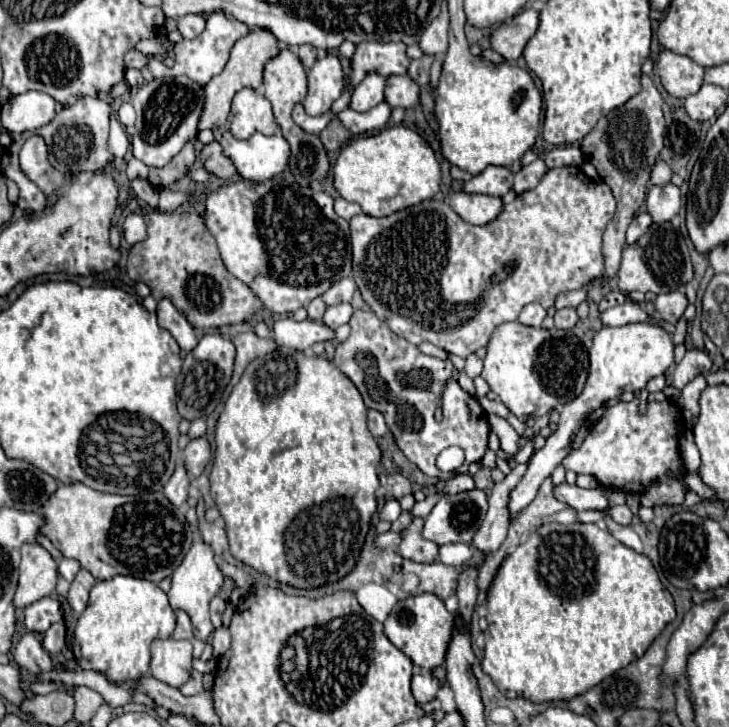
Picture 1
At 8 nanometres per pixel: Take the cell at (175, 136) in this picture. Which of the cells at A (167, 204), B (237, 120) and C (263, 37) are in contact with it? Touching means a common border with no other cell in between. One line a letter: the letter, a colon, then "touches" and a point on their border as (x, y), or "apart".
A: apart
B: apart
C: touches (202, 109)

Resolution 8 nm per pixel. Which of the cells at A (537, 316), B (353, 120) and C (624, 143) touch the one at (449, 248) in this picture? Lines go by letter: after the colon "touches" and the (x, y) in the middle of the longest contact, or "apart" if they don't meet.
A: touches (530, 303)
B: apart
C: touches (607, 224)

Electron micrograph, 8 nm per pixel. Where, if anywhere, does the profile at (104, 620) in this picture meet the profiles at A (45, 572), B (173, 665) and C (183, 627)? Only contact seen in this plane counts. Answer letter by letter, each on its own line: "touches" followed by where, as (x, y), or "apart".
A: apart
B: touches (150, 650)
C: touches (175, 623)

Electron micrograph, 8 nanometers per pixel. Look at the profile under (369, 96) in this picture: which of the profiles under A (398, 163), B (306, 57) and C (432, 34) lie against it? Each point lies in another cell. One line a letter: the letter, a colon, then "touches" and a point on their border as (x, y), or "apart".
A: apart
B: apart
C: apart

